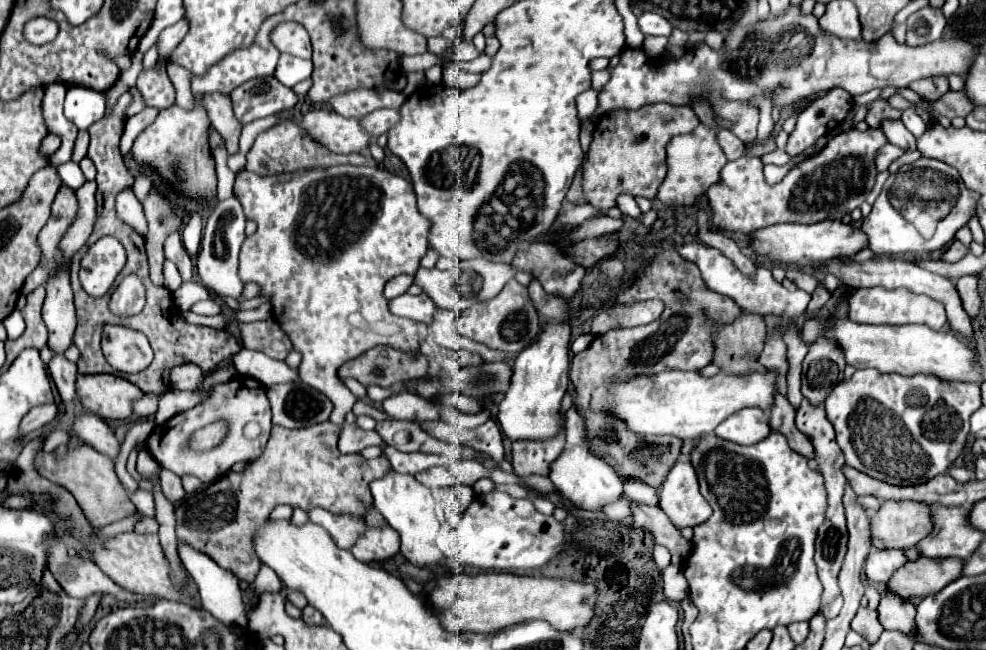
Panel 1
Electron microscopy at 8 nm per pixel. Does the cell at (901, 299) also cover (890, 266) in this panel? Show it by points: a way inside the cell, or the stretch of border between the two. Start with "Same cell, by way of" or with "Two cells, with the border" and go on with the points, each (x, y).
Two cells, with the border (854, 288), (879, 286), (889, 290), (902, 288), (918, 295), (928, 296), (930, 299), (935, 299), (937, 302), (944, 304), (947, 327)

